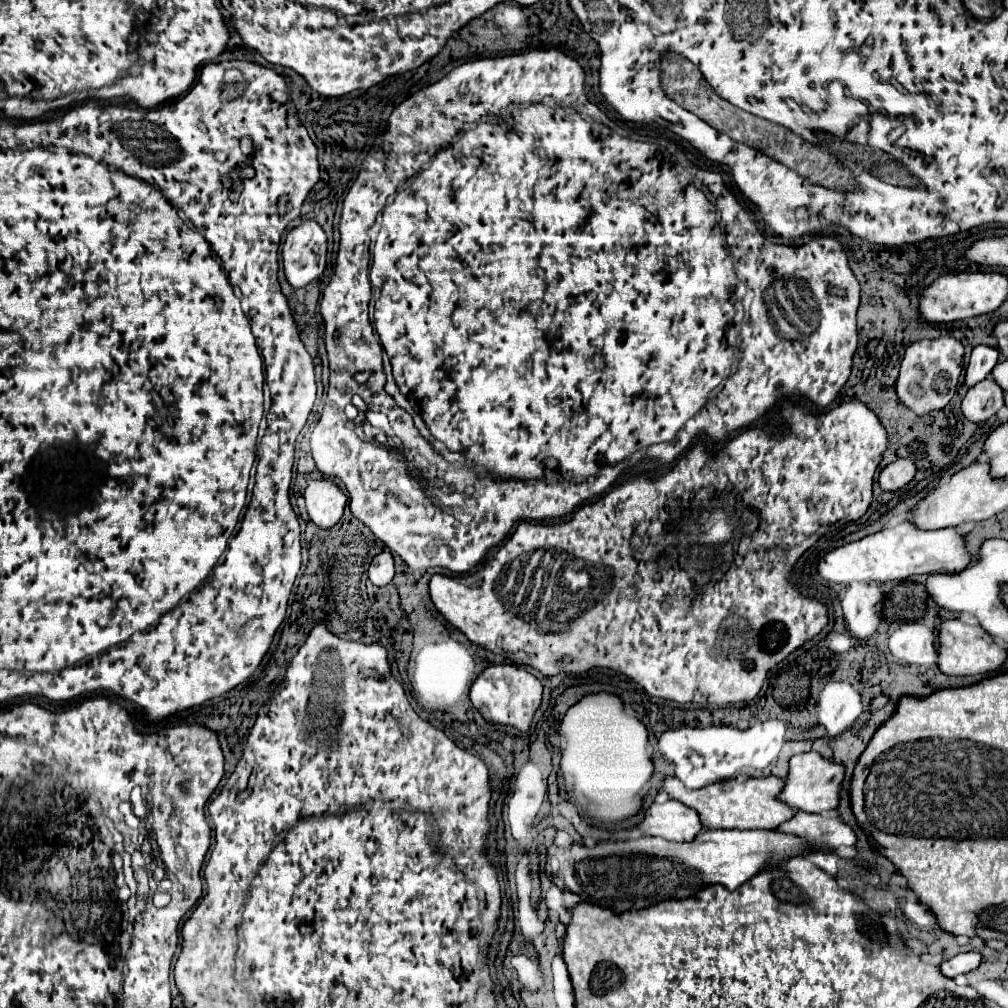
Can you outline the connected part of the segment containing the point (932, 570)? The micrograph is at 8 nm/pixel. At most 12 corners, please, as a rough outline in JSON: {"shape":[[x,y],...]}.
{"shape":[[902,522],[828,552],[830,582],[902,582],[960,572],[958,528]]}

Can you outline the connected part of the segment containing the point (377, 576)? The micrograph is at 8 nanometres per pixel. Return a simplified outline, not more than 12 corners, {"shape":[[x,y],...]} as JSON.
{"shape":[[390,550],[374,556],[368,578],[374,586],[386,586],[394,578]]}

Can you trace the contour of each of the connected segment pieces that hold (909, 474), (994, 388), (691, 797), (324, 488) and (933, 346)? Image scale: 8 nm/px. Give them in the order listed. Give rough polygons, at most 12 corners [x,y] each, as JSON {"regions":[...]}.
{"regions":[[[898,458],[880,472],[880,488],[902,490],[916,476],[908,458]],[[990,376],[962,400],[970,422],[986,422],[1002,406],[1004,390]],[[678,778],[664,792],[704,828],[778,828],[782,778],[724,780],[702,790]],[[332,480],[304,490],[306,512],[320,528],[344,514],[346,496]],[[918,340],[902,358],[896,394],[918,416],[956,392],[964,346]]]}

